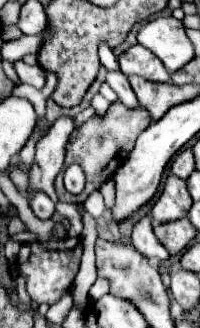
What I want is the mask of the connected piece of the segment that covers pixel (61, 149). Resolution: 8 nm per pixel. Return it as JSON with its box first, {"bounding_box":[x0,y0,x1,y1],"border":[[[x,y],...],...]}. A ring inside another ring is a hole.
{"bounding_box":[29,117,75,203],"border":[[[61,117],[55,121],[55,125],[49,129],[49,133],[37,143],[35,163],[29,169],[29,193],[31,197],[37,191],[47,193],[54,203],[58,197],[53,187],[57,173],[63,167],[65,157],[65,143],[69,141],[69,135],[75,129],[75,121],[69,117]]]}

